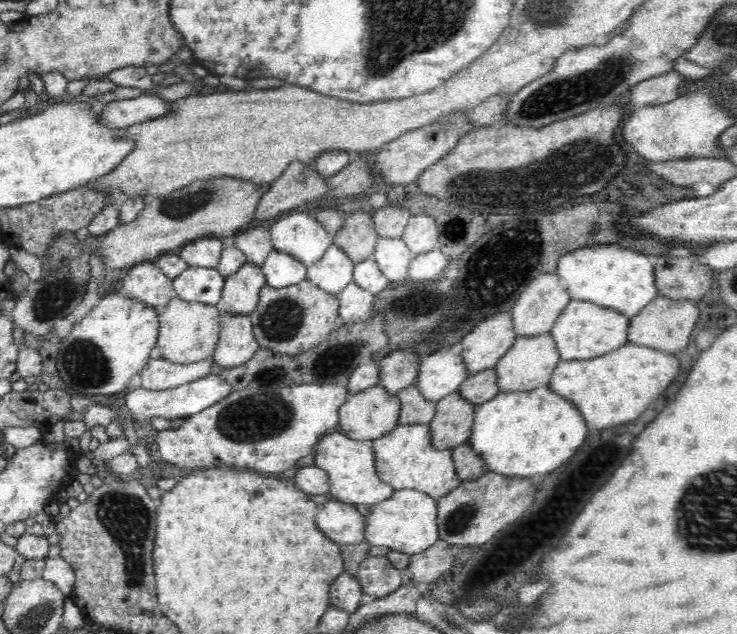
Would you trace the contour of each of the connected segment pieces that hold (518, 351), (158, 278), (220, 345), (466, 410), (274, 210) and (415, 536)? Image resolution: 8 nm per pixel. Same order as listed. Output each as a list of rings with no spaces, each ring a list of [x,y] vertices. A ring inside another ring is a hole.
[[[543,333],[532,337],[518,337],[513,342],[513,346],[493,366],[497,373],[499,392],[528,392],[534,388],[548,385],[553,370],[560,361],[561,356],[552,334]]]
[[[142,262],[132,266],[123,278],[124,296],[152,305],[157,310],[176,298],[173,279],[168,278],[154,263]]]
[[[224,312],[213,361],[223,368],[244,364],[254,356],[259,344],[253,334],[250,315]]]
[[[458,391],[436,402],[433,419],[429,422],[432,445],[436,449],[453,449],[471,437],[477,406]]]
[[[297,160],[290,163],[258,202],[254,221],[270,221],[297,205],[327,197],[330,195],[330,186],[326,185],[326,179],[316,172],[314,160],[309,164]]]
[[[406,488],[395,490],[389,499],[383,500],[381,503],[376,503],[369,506],[370,514],[365,516],[365,533],[364,541],[369,546],[387,546],[390,550],[397,550],[404,554],[418,554],[430,548],[436,541],[439,540],[440,532],[437,527],[437,499],[428,496],[425,492]]]

